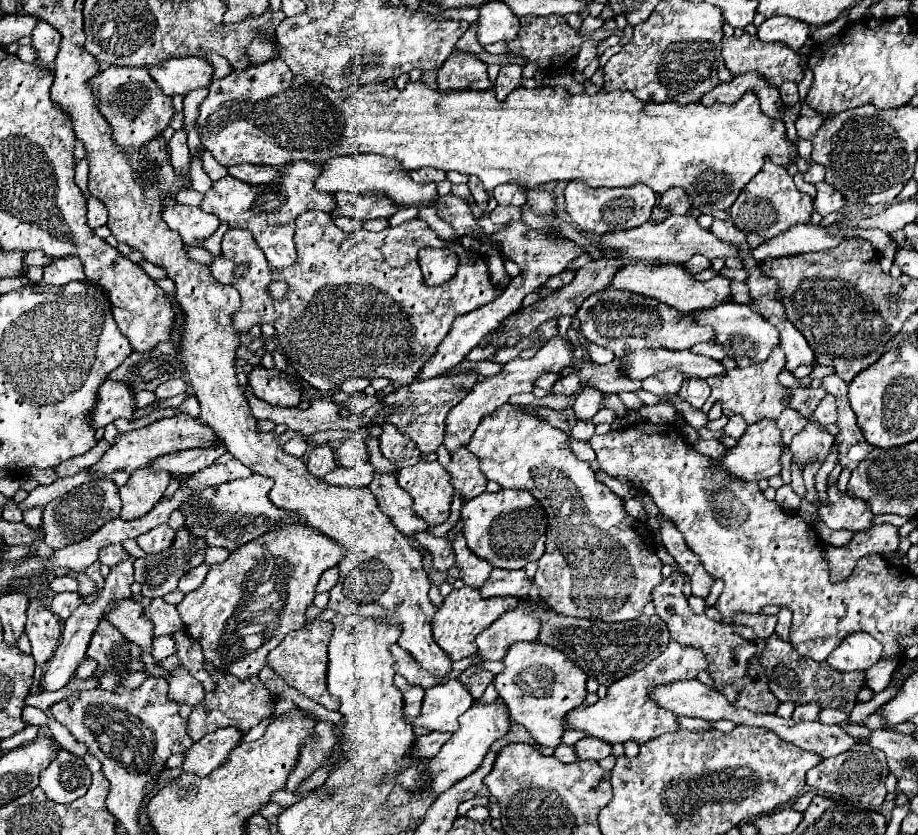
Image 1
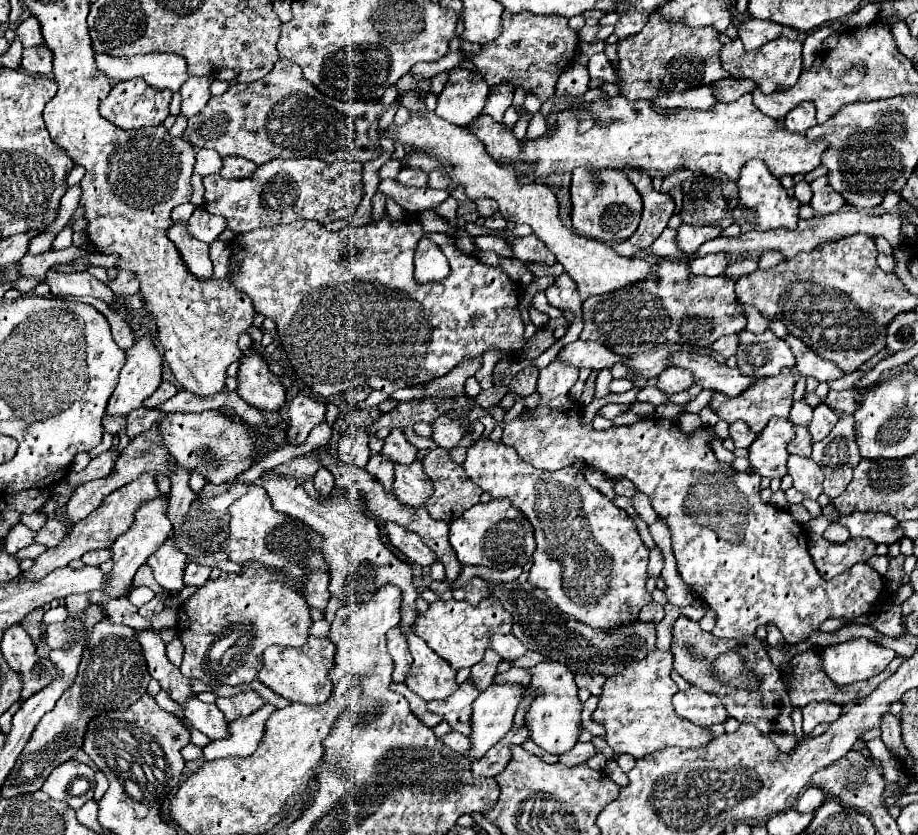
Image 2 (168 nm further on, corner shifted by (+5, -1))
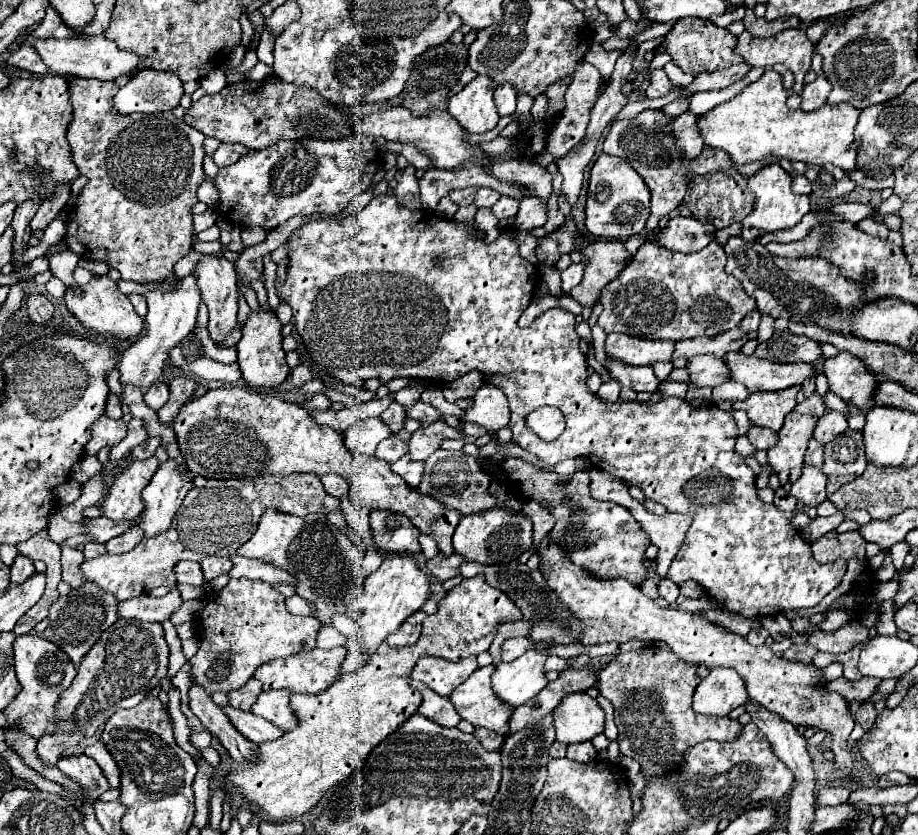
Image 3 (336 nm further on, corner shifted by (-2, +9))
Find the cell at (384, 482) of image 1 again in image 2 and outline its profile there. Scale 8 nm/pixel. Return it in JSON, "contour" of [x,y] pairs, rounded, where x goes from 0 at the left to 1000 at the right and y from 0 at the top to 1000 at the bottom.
{"contour":[[[406,545],[398,562],[419,583],[422,590],[428,590],[428,552],[417,545]]]}

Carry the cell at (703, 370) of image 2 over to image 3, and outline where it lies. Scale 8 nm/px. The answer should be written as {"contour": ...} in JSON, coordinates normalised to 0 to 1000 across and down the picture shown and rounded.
{"contour":[[[793,423],[789,428],[797,442],[797,456],[806,456],[821,468],[852,468],[865,461],[876,461],[876,456],[889,449],[885,435],[841,435],[826,428],[813,428],[810,423]]]}

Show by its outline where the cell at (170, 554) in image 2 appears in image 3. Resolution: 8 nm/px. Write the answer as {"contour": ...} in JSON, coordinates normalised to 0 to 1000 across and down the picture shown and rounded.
{"contour":[[[196,672],[196,677],[192,677],[192,689],[196,698],[205,698],[211,703],[218,703],[224,698],[218,677],[211,672]]]}

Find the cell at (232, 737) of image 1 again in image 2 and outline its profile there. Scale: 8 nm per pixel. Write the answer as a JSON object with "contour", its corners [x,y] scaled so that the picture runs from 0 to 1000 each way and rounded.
{"contour":[[[291,842],[276,856],[252,863],[247,868],[249,875],[247,883],[234,885],[221,895],[221,909],[230,911],[230,909],[245,909],[245,907],[271,907],[280,897],[284,880],[289,875],[289,863],[297,851],[300,847]]]}

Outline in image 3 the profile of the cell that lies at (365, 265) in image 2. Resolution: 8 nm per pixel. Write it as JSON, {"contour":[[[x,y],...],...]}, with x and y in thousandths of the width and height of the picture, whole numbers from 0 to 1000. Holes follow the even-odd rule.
{"contour":[[[416,234],[416,236],[407,236],[397,253],[381,257],[375,265],[362,265],[362,262],[349,262],[349,265],[338,265],[333,269],[329,269],[327,274],[322,274],[318,279],[318,284],[314,286],[314,325],[312,325],[312,337],[303,344],[303,353],[312,358],[312,363],[318,368],[320,372],[320,389],[322,396],[327,399],[327,404],[331,406],[333,418],[338,420],[340,430],[355,442],[364,454],[373,456],[373,459],[383,459],[383,461],[392,461],[399,454],[414,454],[416,459],[429,454],[429,451],[444,451],[444,454],[464,454],[464,456],[473,456],[479,461],[486,461],[503,449],[508,449],[510,444],[523,444],[527,449],[527,459],[534,459],[538,463],[545,463],[553,480],[556,480],[556,514],[560,521],[560,531],[564,531],[569,538],[582,543],[586,550],[595,552],[597,557],[606,557],[614,550],[627,550],[627,547],[641,547],[649,559],[654,559],[656,564],[673,571],[678,578],[682,578],[684,583],[697,583],[699,590],[704,593],[704,598],[710,598],[715,602],[721,602],[725,607],[728,614],[747,614],[754,619],[754,629],[747,638],[747,646],[739,660],[739,665],[734,667],[730,681],[728,681],[728,693],[734,696],[736,701],[756,693],[760,696],[765,703],[769,703],[769,708],[782,720],[786,722],[791,729],[810,737],[815,741],[826,741],[826,739],[834,739],[834,737],[845,737],[845,734],[854,734],[861,729],[876,729],[876,727],[889,727],[911,701],[913,701],[923,681],[923,671],[914,668],[904,674],[891,674],[885,667],[882,653],[871,643],[871,638],[861,629],[861,619],[863,614],[852,614],[847,612],[841,602],[832,602],[826,598],[826,586],[821,578],[821,569],[819,562],[808,554],[810,550],[800,540],[797,533],[802,533],[802,523],[804,523],[804,511],[800,507],[797,495],[782,490],[780,485],[765,485],[765,487],[754,487],[749,480],[739,478],[739,475],[721,475],[717,483],[712,485],[704,485],[704,483],[695,483],[695,480],[656,480],[651,473],[643,471],[643,466],[638,463],[638,428],[632,423],[632,404],[627,401],[625,392],[625,377],[621,372],[614,372],[610,368],[597,370],[595,375],[590,375],[588,382],[582,382],[582,387],[573,394],[564,392],[564,382],[571,375],[571,370],[577,365],[584,339],[586,339],[586,325],[582,317],[575,317],[575,313],[571,313],[564,303],[564,291],[560,286],[560,274],[549,274],[545,277],[542,286],[538,291],[529,291],[527,289],[527,279],[521,274],[521,269],[516,265],[508,267],[508,265],[495,265],[495,262],[479,262],[475,260],[471,253],[442,253],[436,250],[436,246],[431,243],[431,236],[427,234]],[[588,485],[603,485],[614,495],[617,502],[617,514],[614,519],[595,531],[590,526],[586,526],[586,521],[582,521],[575,511],[573,511],[573,499],[577,492],[586,490]]]}

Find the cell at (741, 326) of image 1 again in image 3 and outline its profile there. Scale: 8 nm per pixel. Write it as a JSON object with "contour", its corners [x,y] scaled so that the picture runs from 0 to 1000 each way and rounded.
{"contour":[[[852,399],[847,406],[828,411],[824,416],[824,428],[843,435],[869,435],[869,432],[887,435],[895,428],[895,418],[893,411],[887,406],[880,406],[876,401]]]}

